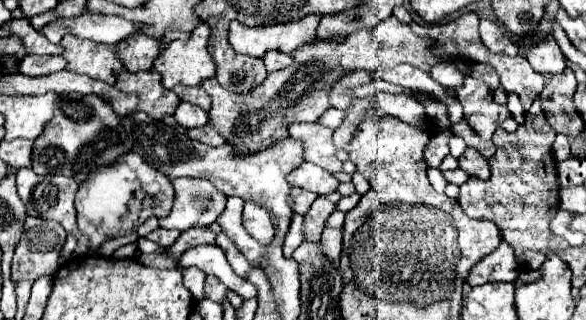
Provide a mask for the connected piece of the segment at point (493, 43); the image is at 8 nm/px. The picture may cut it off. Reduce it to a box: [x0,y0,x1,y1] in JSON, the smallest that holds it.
[481,19,519,55]

